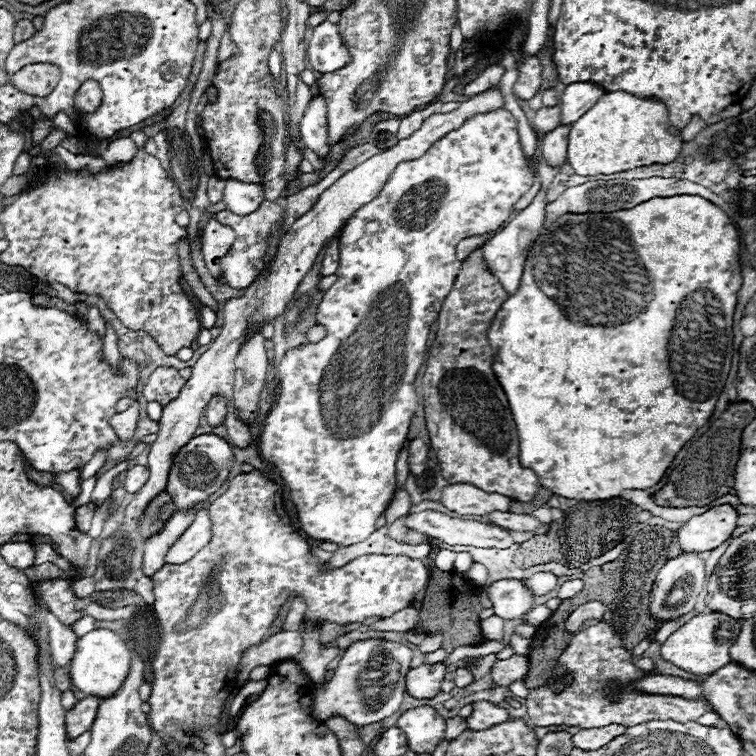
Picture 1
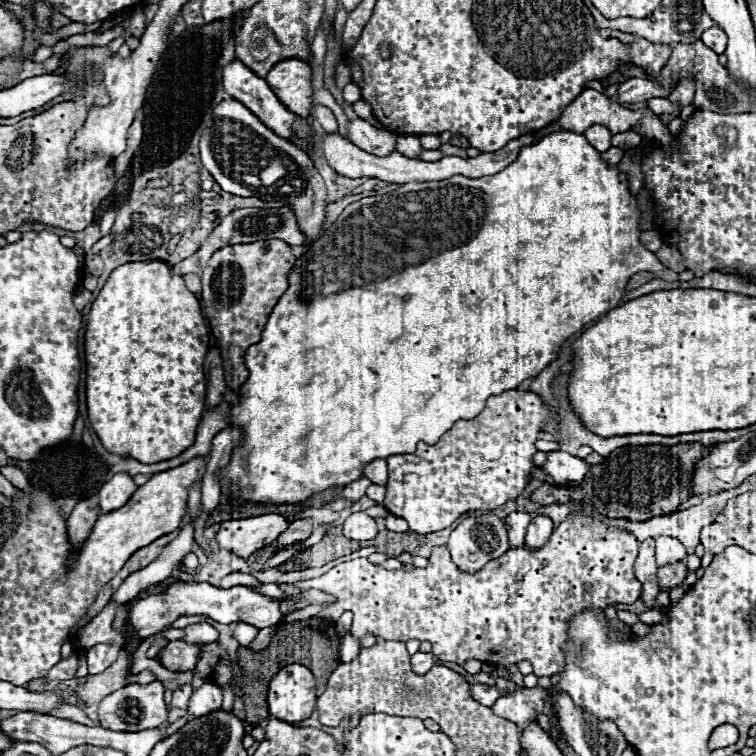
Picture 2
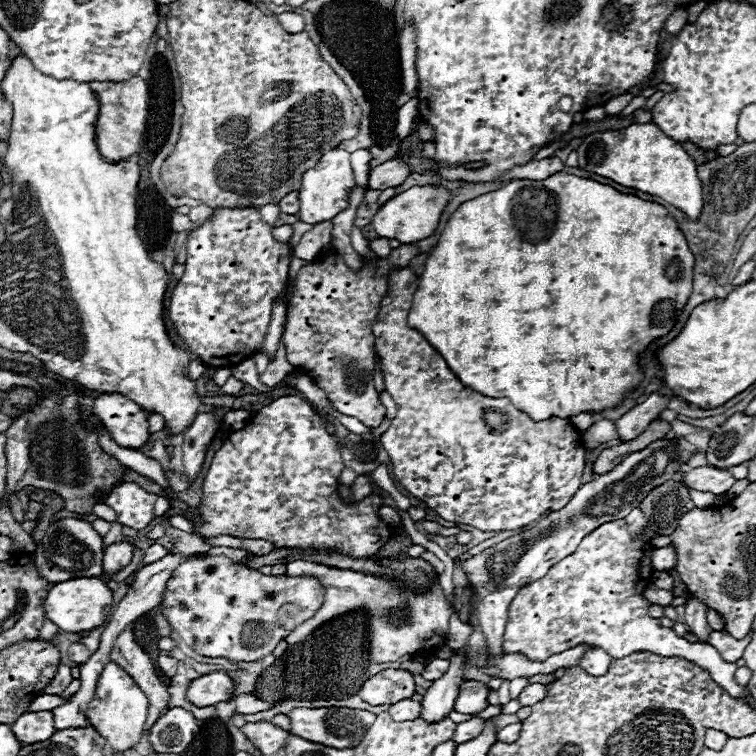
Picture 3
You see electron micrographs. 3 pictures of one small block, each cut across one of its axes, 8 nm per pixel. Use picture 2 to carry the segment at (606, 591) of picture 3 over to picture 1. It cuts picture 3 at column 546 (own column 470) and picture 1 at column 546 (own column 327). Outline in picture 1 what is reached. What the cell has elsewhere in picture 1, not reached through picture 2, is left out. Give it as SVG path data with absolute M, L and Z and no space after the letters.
M540 572L540 574L534 574L532 578L526 580L528 588L534 592L534 594L546 594L550 590L554 590L558 578L552 574L552 572Z

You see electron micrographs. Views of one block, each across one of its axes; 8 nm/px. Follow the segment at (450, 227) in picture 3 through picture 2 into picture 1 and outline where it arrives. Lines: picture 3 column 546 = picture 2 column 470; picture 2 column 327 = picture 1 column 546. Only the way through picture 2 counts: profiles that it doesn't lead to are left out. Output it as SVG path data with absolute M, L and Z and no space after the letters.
M682 194L682 196L666 196L666 198L650 198L634 208L628 208L628 210L616 210L616 212L596 212L596 214L566 214L562 218L558 218L552 226L548 226L540 238L534 242L534 246L530 248L530 254L528 254L528 260L524 264L524 274L522 274L522 280L520 280L520 286L516 290L516 294L508 296L506 302L502 304L500 312L496 314L490 330L488 330L488 340L490 340L490 346L494 350L494 374L500 382L500 386L504 388L506 396L508 396L508 402L510 402L510 410L514 414L514 422L516 422L516 428L518 428L518 438L520 438L520 464L524 468L530 468L536 472L540 484L550 490L552 494L556 496L562 496L562 498L568 498L568 500L610 500L610 498L618 498L624 490L646 490L646 488L652 488L656 486L662 476L666 474L668 466L672 464L674 456L682 450L682 446L692 438L692 434L696 434L696 430L700 426L704 426L714 408L716 408L716 402L718 402L718 396L724 388L724 382L726 382L726 376L730 372L730 362L732 362L732 316L734 316L734 308L736 308L736 294L742 286L742 274L740 274L740 238L738 238L738 232L736 228L732 226L728 214L718 208L716 204L712 204L710 200L704 200L700 196L690 196L690 194Z

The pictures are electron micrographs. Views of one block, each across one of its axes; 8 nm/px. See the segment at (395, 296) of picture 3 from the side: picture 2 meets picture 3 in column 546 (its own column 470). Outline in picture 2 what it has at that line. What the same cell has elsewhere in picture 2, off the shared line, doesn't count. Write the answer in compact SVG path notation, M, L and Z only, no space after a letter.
M508 390L508 392L504 392L504 394L498 394L498 396L488 398L486 408L484 408L476 418L456 422L456 424L452 426L452 430L448 430L436 444L424 444L424 442L420 442L420 444L418 444L418 450L416 450L414 454L396 454L396 456L390 456L390 458L388 458L388 484L386 484L384 506L388 508L390 514L394 514L394 516L398 516L398 518L404 518L404 520L408 522L408 526L410 526L412 532L416 532L416 534L430 534L430 532L440 532L440 530L452 526L460 516L464 516L464 514L468 514L468 512L472 512L472 510L494 510L494 508L506 504L508 500L518 498L518 496L522 494L524 486L526 486L528 480L530 480L530 472L532 472L532 468L534 468L534 464L532 464L532 454L536 452L534 442L538 440L540 426L542 426L542 422L546 420L546 416L548 416L548 408L542 404L542 398L540 398L538 394L534 394L534 392L528 392L528 390Z

